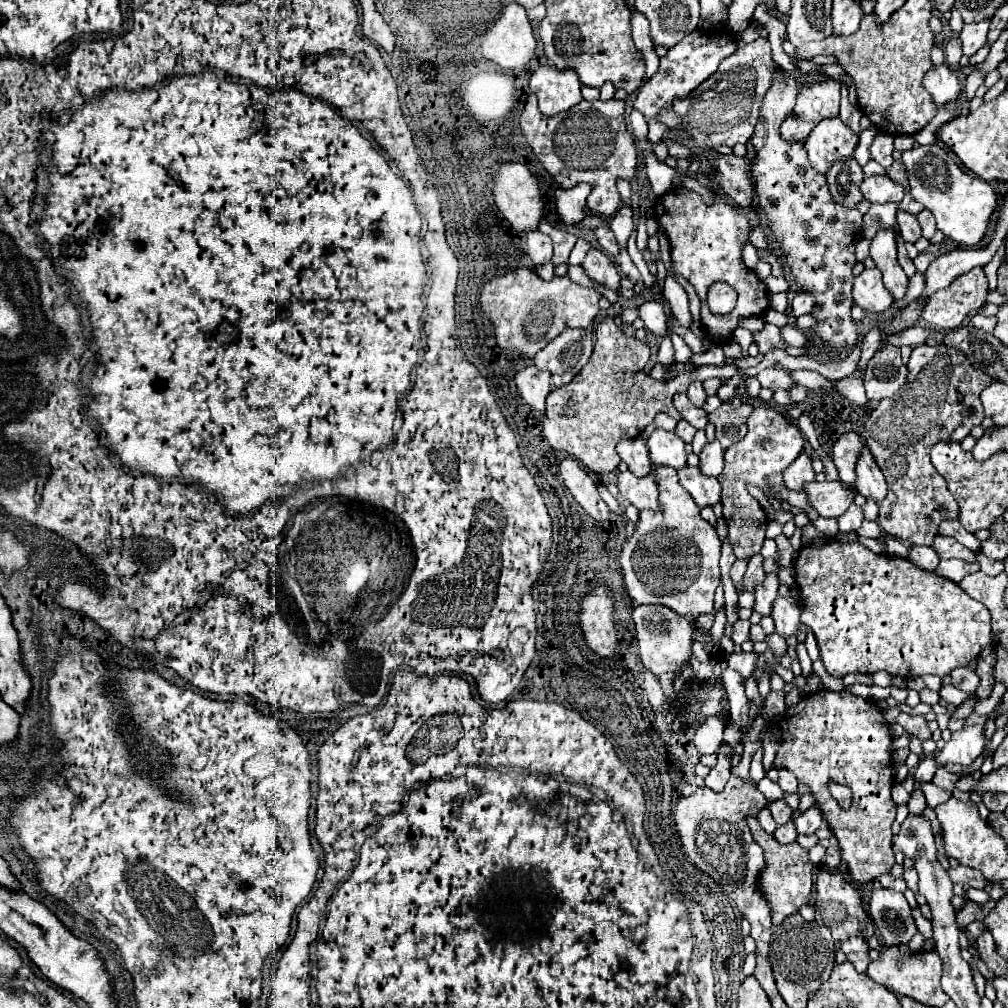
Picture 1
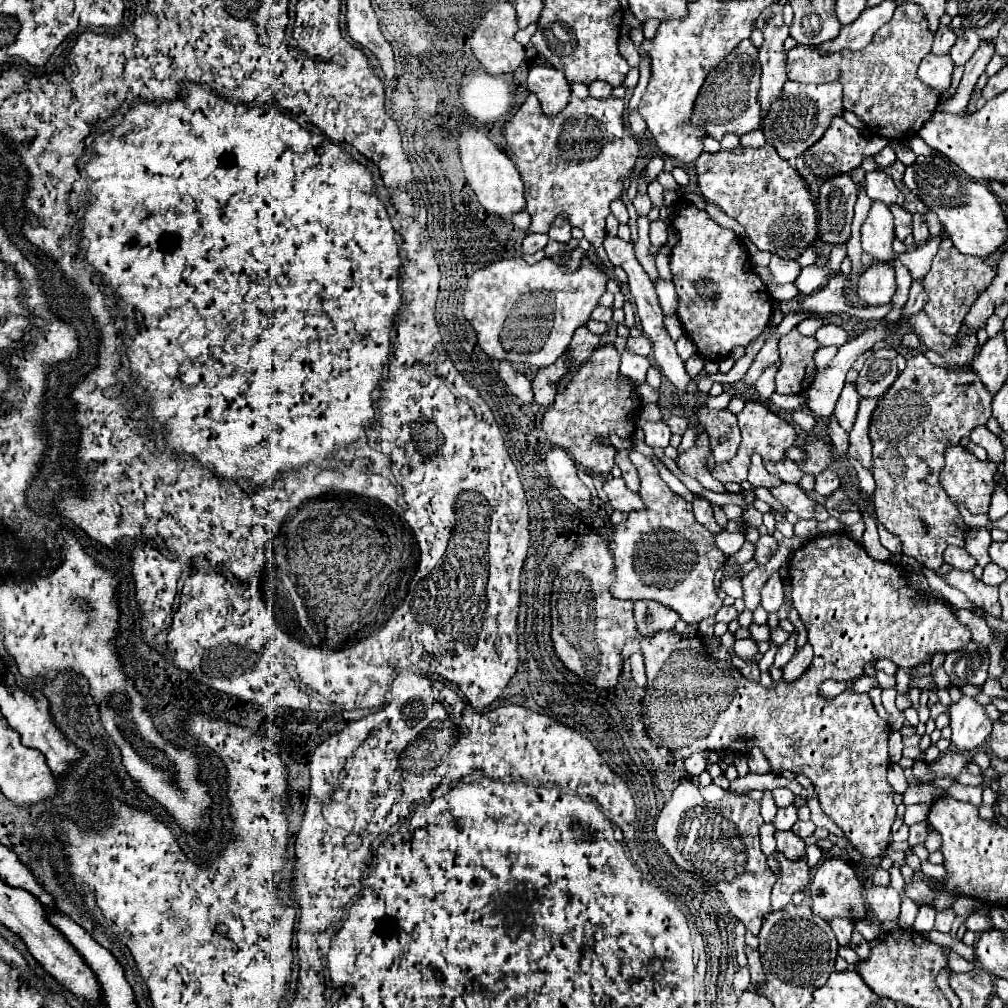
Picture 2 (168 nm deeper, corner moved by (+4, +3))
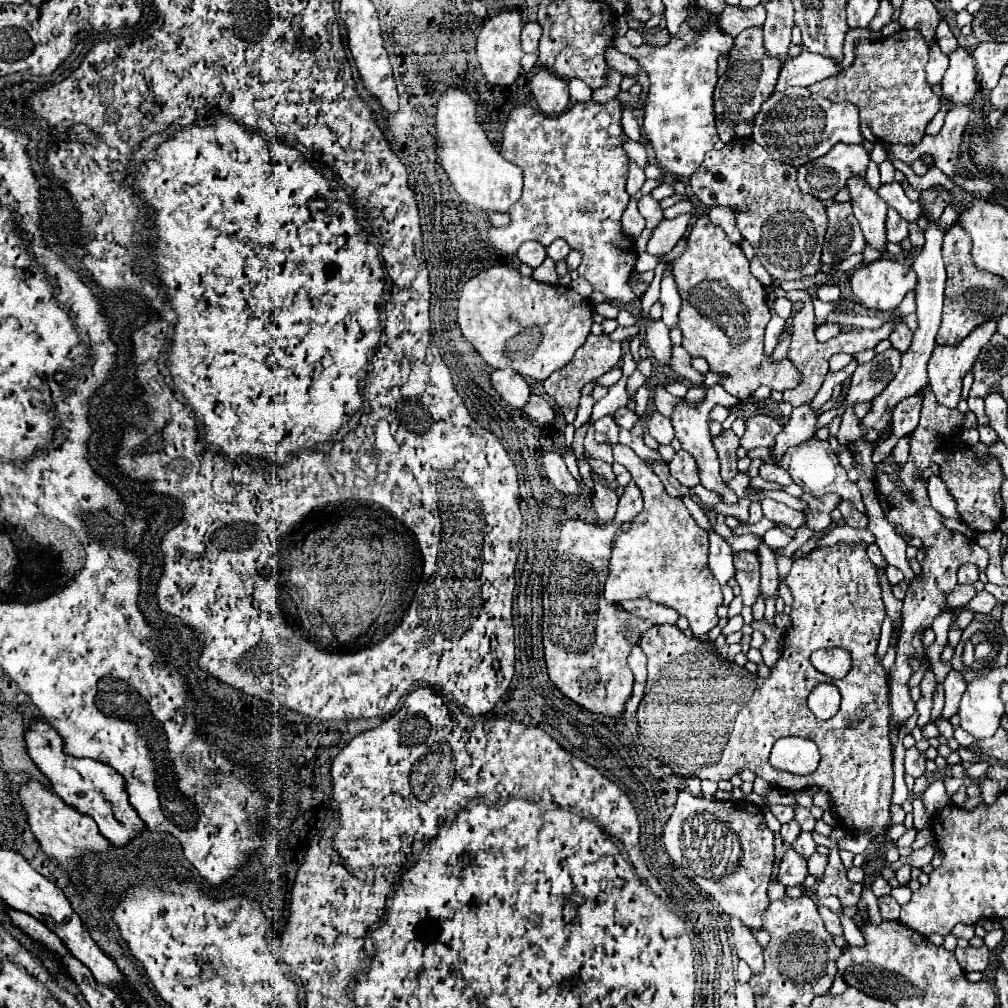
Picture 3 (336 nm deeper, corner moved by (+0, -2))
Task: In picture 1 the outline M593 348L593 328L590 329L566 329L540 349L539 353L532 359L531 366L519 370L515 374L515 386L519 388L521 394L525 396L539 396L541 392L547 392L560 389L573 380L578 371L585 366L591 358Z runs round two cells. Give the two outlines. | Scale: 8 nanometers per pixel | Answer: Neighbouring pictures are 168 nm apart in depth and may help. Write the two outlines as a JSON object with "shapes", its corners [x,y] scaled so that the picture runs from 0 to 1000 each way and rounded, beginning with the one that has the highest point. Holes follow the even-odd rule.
{"shapes":[[[[588,325],[562,326],[527,358],[533,366],[546,370],[548,387],[556,386],[582,361],[587,345]]],[[[530,360],[511,371],[511,383],[521,393],[535,393],[537,389],[548,389],[546,370],[533,366]]]]}

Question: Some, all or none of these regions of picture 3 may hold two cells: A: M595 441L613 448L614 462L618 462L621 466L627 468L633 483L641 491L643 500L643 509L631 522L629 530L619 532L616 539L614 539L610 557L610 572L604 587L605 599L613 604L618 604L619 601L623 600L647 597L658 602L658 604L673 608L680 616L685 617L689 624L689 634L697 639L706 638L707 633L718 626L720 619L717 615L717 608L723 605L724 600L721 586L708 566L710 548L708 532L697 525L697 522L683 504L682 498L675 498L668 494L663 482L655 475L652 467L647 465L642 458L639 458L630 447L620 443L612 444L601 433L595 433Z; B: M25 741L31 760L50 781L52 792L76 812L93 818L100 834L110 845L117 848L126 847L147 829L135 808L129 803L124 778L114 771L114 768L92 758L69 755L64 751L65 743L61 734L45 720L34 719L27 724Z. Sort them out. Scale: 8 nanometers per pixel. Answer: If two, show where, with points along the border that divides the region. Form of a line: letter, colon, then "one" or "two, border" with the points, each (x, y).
A: one
B: one

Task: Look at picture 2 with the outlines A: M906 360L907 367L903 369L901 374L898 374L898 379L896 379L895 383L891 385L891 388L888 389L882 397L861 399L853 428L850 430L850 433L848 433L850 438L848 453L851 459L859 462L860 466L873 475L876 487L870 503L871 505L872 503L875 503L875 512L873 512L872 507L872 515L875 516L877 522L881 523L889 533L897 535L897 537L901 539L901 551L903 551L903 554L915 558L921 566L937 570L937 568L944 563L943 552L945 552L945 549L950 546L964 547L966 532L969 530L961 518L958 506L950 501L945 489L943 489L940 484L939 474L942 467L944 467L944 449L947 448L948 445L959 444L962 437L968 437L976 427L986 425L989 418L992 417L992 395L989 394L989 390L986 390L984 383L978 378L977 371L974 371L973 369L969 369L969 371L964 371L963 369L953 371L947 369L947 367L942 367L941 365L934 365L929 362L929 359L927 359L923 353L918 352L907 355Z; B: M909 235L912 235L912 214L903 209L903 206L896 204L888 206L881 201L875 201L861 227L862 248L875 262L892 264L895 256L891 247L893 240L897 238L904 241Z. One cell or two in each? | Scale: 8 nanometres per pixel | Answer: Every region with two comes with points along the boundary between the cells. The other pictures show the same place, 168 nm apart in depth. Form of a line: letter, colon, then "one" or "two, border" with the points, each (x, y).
A: two, border (878, 398), (876, 406), (871, 413), (871, 420), (867, 430), (871, 441), (871, 472)
B: two, border (889, 206), (888, 209), (892, 214), (893, 230), (896, 237)

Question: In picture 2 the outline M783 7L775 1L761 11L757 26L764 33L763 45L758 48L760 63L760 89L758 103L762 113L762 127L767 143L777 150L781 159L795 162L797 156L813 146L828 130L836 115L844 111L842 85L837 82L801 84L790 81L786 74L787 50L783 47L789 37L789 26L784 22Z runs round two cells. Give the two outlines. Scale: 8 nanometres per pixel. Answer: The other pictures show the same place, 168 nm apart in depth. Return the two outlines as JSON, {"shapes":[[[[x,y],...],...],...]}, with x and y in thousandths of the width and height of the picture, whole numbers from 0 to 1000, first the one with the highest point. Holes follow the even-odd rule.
{"shapes":[[[[769,1],[755,11],[751,26],[758,33],[757,45],[752,48],[754,63],[754,88],[752,102],[754,111],[760,115],[764,103],[775,96],[777,85],[782,79],[780,73],[781,50],[777,47],[783,37],[783,26],[778,22],[777,7]]],[[[781,79],[775,96],[764,103],[760,115],[756,117],[756,126],[761,142],[771,149],[775,158],[789,161],[791,155],[807,145],[821,129],[829,114],[837,110],[835,84],[830,81],[813,83],[795,83]]]]}

